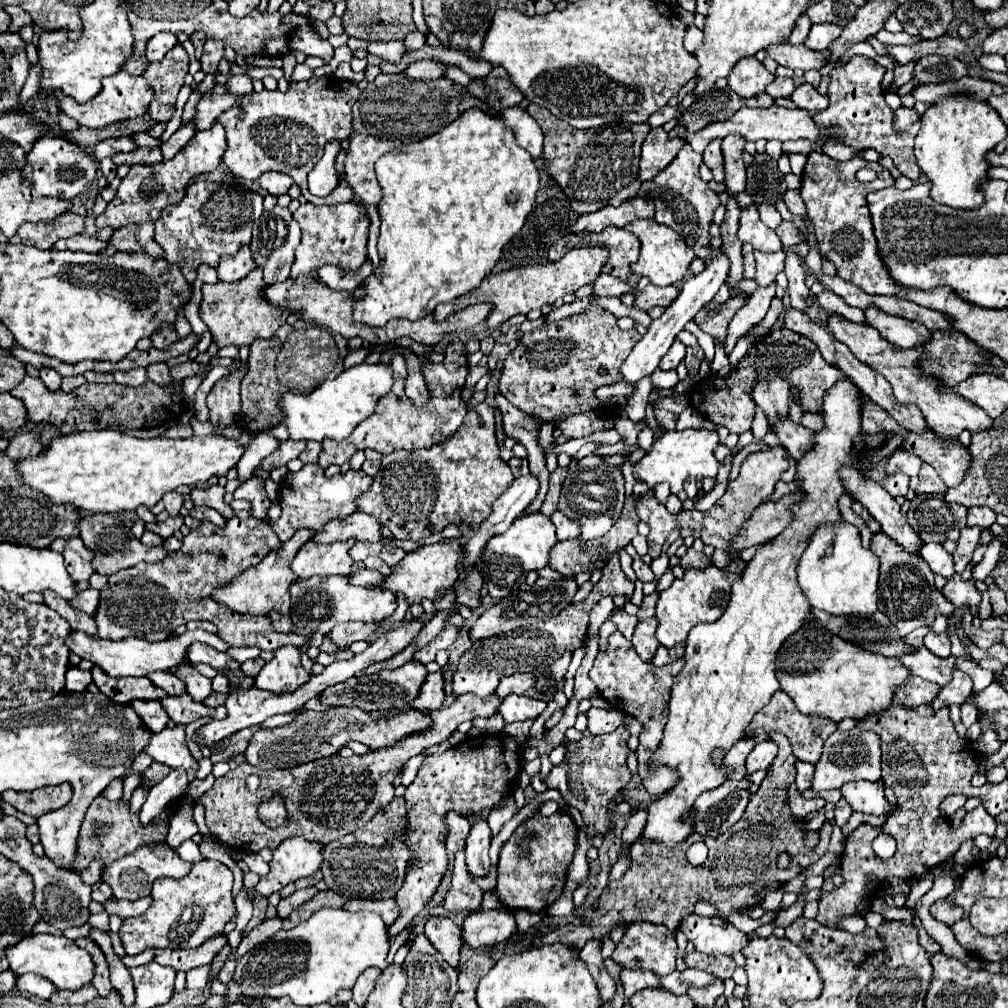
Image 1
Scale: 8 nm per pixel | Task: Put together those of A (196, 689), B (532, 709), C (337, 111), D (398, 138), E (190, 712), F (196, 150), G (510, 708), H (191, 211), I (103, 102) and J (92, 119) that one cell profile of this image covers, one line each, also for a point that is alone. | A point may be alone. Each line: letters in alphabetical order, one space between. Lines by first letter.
A
B G
C
D
E
F
H
I J

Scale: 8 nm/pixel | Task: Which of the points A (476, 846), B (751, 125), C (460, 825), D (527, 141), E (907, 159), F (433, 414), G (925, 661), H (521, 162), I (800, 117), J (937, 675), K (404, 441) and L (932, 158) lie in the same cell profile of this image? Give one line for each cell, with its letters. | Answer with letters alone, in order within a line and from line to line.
A
B I
C
D
E
F K
G J
H
L

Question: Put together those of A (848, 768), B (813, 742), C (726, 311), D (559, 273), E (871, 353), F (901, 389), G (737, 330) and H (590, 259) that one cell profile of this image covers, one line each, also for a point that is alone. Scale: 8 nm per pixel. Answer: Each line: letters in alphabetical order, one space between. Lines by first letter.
A
B
C
D H
E F
G

